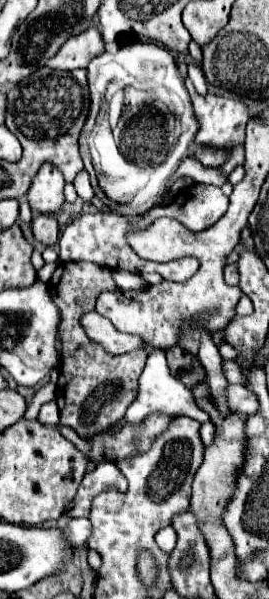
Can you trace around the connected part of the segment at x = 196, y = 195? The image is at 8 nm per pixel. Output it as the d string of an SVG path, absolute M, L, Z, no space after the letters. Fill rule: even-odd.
M193 184L185 190L181 190L171 204L167 206L155 206L143 220L147 220L147 226L161 218L171 216L179 220L183 226L187 226L193 232L201 232L209 226L213 226L227 210L229 198L215 186L207 184Z

